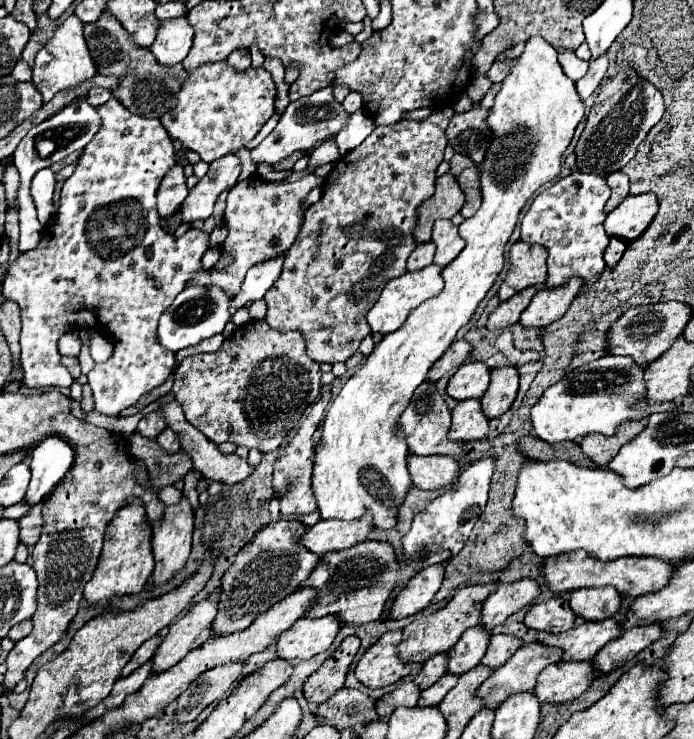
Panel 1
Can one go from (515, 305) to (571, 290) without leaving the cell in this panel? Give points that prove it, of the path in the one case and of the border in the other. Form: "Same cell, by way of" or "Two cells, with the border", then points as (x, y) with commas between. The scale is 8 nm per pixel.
Two cells, with the border (519, 323), (521, 314), (527, 309), (527, 306), (529, 306), (529, 304), (531, 303), (533, 296), (537, 293), (537, 290), (539, 288)

